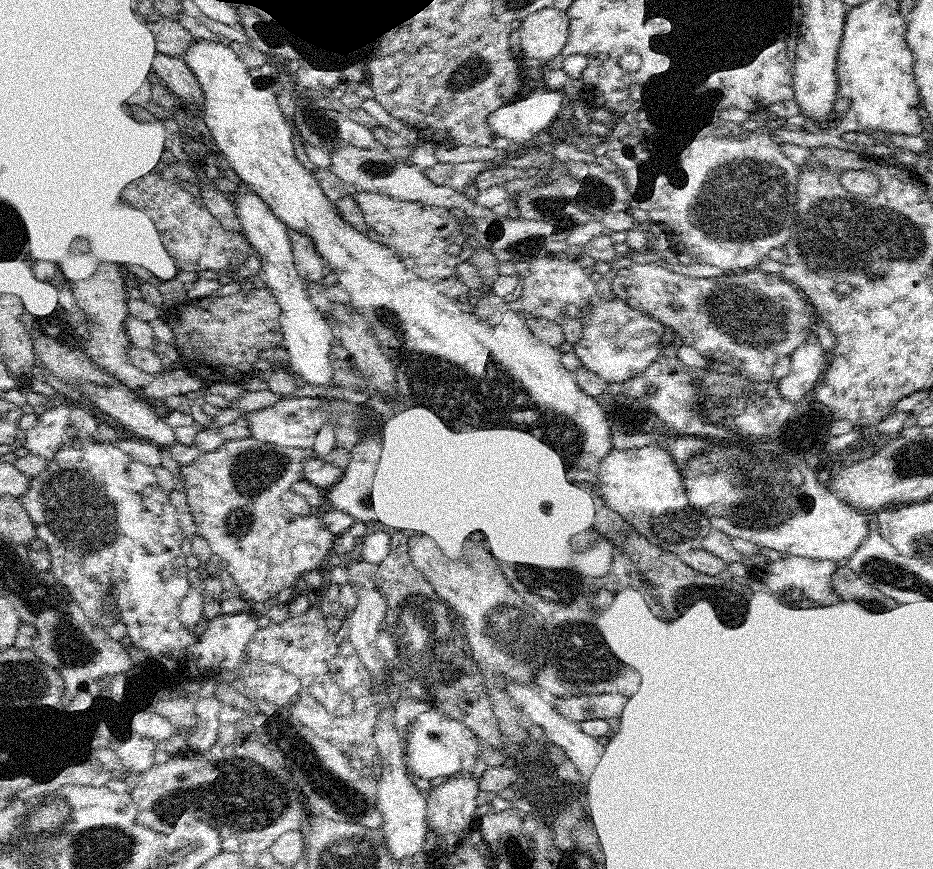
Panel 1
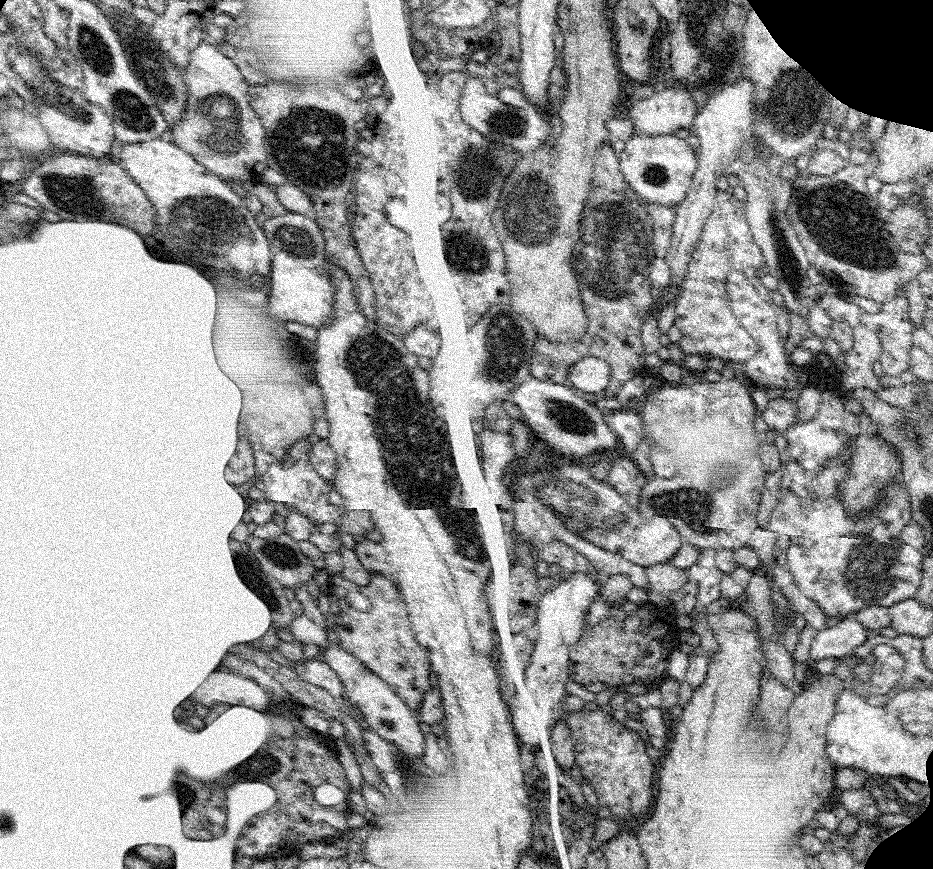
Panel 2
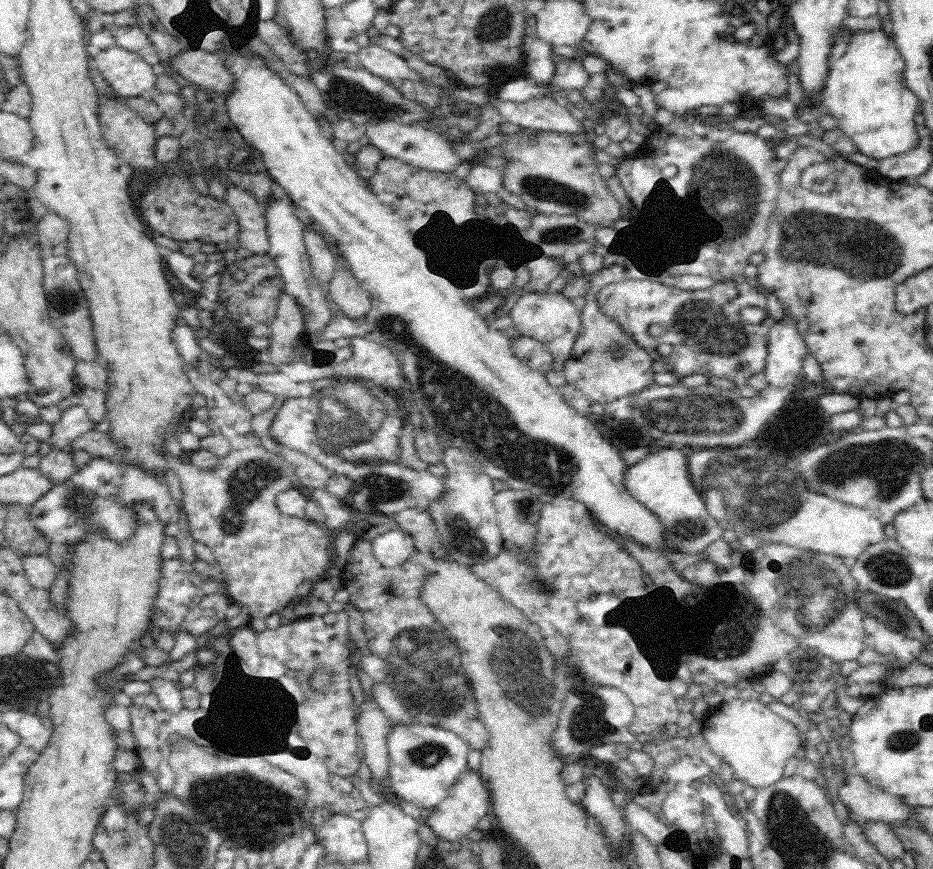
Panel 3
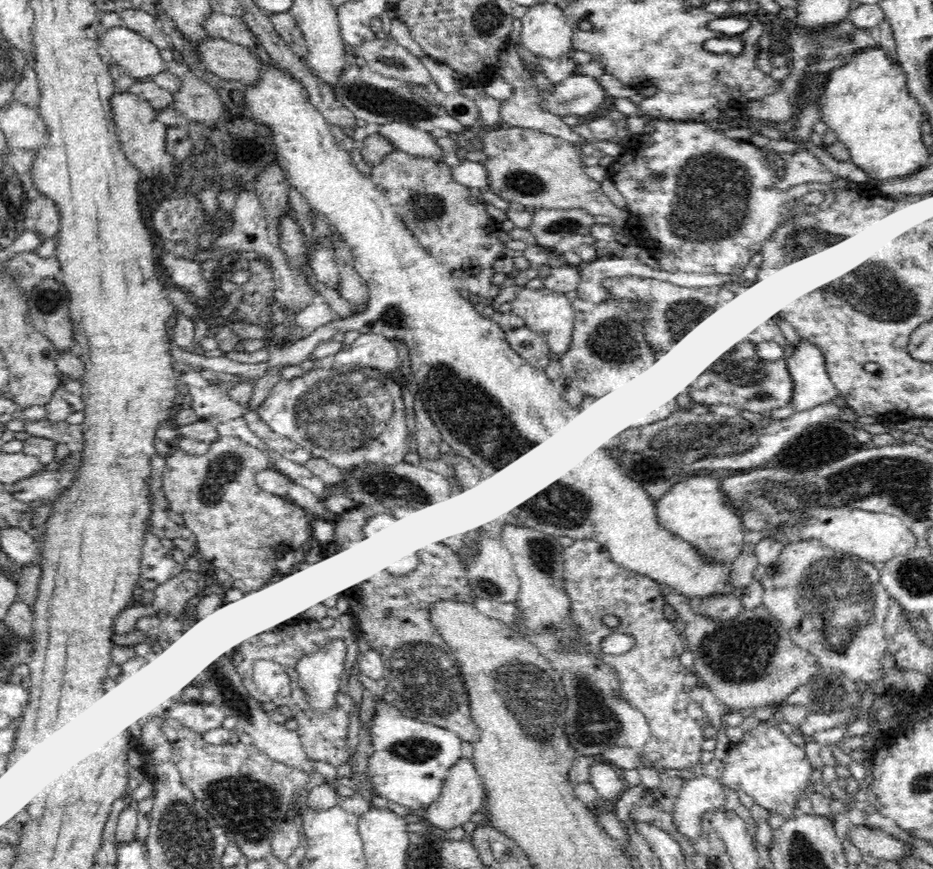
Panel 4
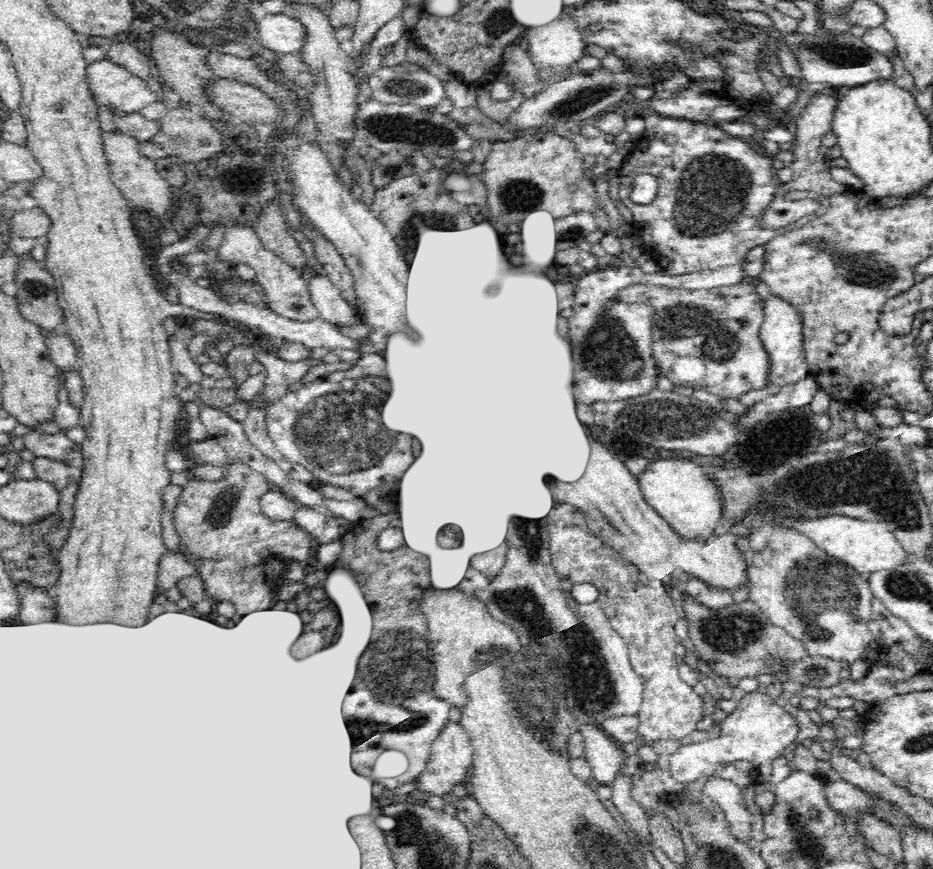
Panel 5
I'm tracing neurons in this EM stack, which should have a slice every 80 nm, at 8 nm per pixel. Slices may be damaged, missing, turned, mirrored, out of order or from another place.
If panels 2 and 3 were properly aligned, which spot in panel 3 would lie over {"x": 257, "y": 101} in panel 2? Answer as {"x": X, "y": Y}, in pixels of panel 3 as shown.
{"x": 787, "y": 635}

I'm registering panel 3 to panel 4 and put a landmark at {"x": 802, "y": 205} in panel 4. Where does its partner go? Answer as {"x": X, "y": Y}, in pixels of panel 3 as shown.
{"x": 803, "y": 193}

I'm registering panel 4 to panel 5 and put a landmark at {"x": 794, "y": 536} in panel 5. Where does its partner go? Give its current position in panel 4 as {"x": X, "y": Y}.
{"x": 806, "y": 536}

